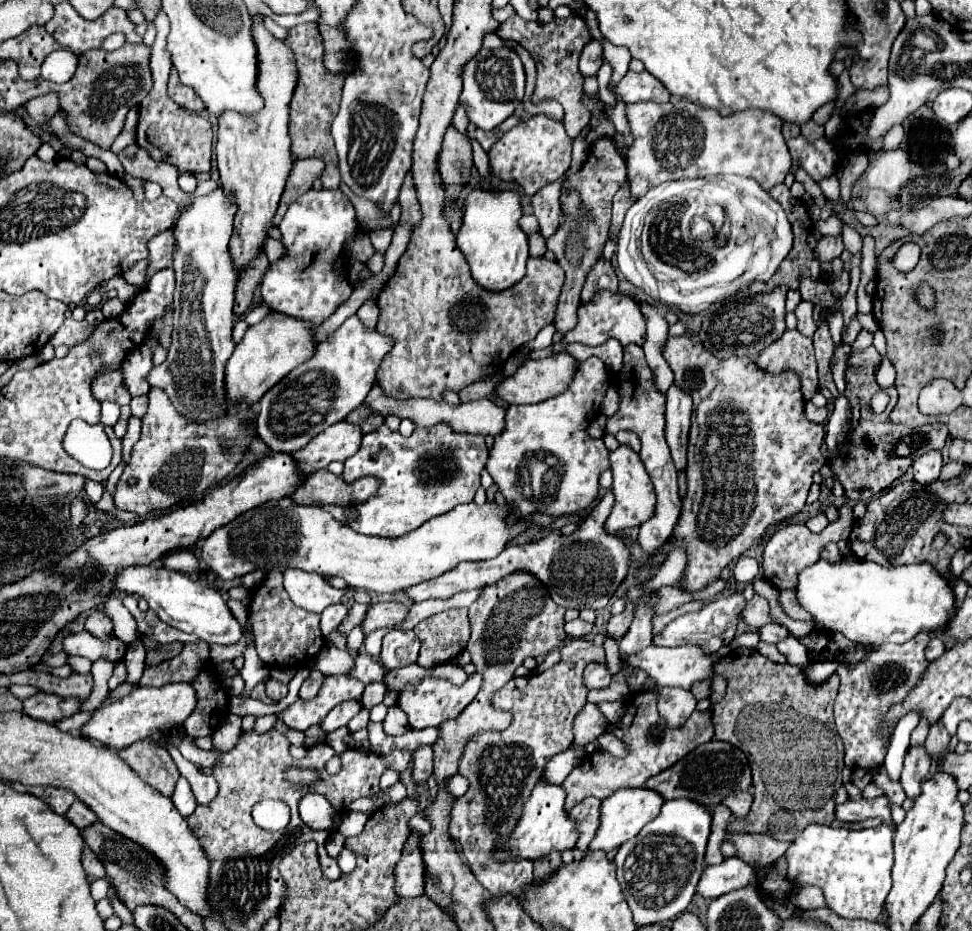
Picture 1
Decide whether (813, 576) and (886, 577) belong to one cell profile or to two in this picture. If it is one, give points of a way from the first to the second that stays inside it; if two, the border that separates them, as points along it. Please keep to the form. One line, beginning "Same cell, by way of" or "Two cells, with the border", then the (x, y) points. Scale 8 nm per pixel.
Same cell, by way of (879, 580)

